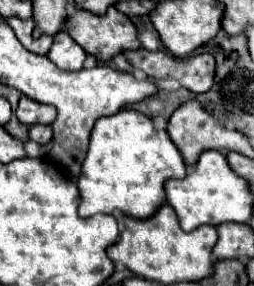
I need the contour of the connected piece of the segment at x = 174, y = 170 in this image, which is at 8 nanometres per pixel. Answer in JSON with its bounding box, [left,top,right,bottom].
[78,108,186,220]

